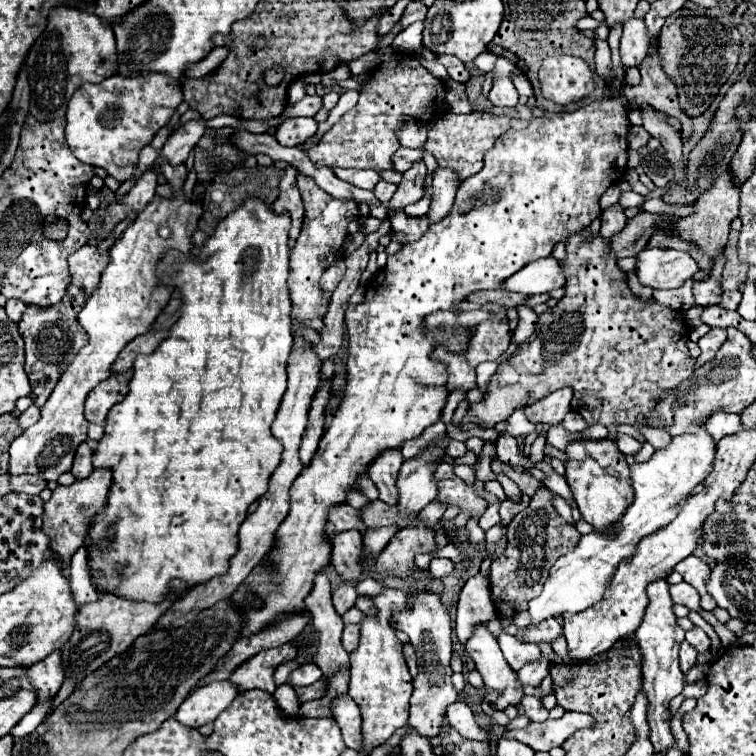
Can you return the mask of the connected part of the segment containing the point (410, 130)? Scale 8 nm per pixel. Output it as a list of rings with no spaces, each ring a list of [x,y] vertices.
[[[407,122],[403,128],[401,128],[401,144],[403,146],[421,146],[425,142],[425,124],[419,124],[419,122]]]

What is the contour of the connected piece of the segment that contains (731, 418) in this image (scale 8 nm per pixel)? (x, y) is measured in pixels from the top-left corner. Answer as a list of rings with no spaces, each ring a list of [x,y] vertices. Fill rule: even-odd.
[[[717,410],[707,418],[709,424],[709,434],[713,436],[715,442],[719,442],[727,434],[735,434],[741,430],[741,416],[739,414],[727,414],[727,410]]]

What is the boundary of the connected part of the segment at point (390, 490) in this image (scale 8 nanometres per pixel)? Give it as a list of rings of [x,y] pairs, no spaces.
[[[385,450],[369,464],[369,478],[375,482],[379,490],[379,500],[385,504],[397,504],[397,474],[403,464],[403,456],[399,450]]]

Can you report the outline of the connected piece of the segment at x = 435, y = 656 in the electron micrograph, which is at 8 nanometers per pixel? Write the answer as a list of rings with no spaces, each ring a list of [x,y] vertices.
[[[433,592],[421,594],[417,598],[417,606],[413,610],[405,610],[405,614],[397,614],[395,626],[411,638],[411,644],[417,654],[417,664],[419,664],[419,674],[413,682],[415,690],[411,696],[411,718],[409,724],[417,728],[419,734],[425,734],[427,738],[439,734],[443,726],[443,716],[445,716],[445,706],[449,702],[457,700],[457,692],[451,686],[451,668],[449,668],[449,658],[451,658],[451,620],[447,614],[447,608],[441,604],[439,596]]]

